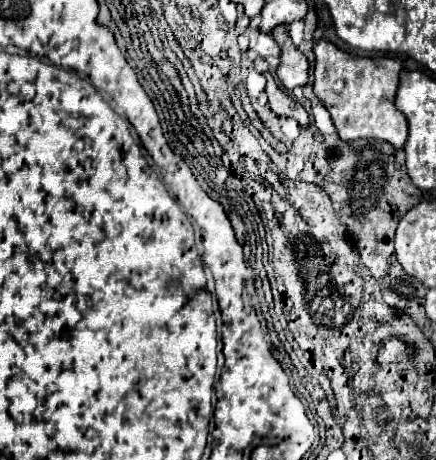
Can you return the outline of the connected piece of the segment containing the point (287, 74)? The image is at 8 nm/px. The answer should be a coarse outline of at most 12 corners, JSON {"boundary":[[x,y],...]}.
{"boundary":[[288,26],[272,30],[278,42],[282,86],[292,92],[308,82],[308,60],[292,44]]}

